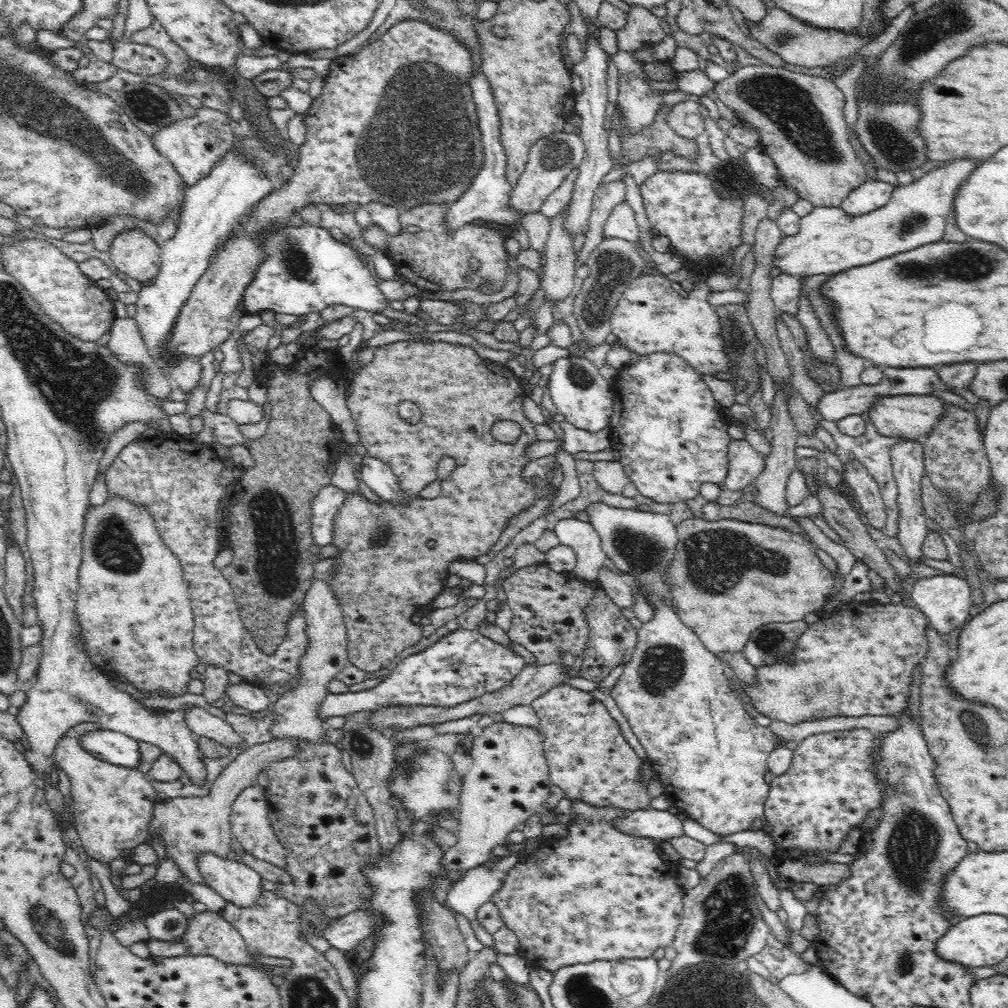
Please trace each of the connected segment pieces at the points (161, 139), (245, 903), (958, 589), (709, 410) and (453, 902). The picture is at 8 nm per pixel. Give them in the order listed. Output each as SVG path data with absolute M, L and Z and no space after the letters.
M204 106L197 109L194 117L171 122L150 137L158 152L175 166L175 170L187 185L193 185L210 174L212 167L228 154L236 140L227 113Z
M204 852L197 857L197 865L207 885L226 903L245 908L258 901L261 875L244 863Z
M938 574L921 577L906 584L905 590L911 602L927 616L927 626L931 626L935 632L944 636L954 628L962 626L970 618L970 608L974 606L970 599L968 583L958 575Z
M661 351L636 356L626 368L620 370L620 376L616 376L612 415L609 416L609 438L618 444L618 452L622 454L618 460L639 494L655 502L671 503L693 499L705 487L724 486L728 446L732 439L720 410L721 406L704 383L702 374L674 353Z
M510 856L490 859L481 865L462 870L461 875L446 888L442 907L466 916L468 921L474 920L477 909L492 900L507 872L518 863L518 858Z

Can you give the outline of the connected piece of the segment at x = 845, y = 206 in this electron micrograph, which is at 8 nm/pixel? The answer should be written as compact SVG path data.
M875 179L864 181L860 186L853 187L844 199L840 199L834 206L846 214L861 215L884 206L891 197L894 186Z

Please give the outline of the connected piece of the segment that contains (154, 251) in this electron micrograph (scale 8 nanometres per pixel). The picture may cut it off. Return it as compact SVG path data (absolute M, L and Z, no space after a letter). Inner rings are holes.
M133 228L112 239L108 254L120 274L147 283L159 271L159 243L141 228Z

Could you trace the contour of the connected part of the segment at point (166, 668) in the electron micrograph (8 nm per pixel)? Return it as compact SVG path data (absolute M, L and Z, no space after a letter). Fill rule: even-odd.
M110 498L108 502L97 507L91 508L85 514L85 521L83 526L83 537L81 538L81 563L78 564L78 580L79 587L74 596L75 609L78 624L80 624L80 640L84 642L84 646L88 648L88 652L92 654L94 662L100 664L102 668L102 660L104 666L108 670L112 670L116 676L124 678L130 682L134 688L138 690L146 690L146 692L162 692L164 696L180 696L186 692L186 686L190 679L196 674L194 672L195 666L200 663L195 650L193 649L193 602L188 594L188 582L183 577L182 566L172 551L163 543L158 531L155 529L153 518L151 514L141 506L133 502L124 502L120 498Z

